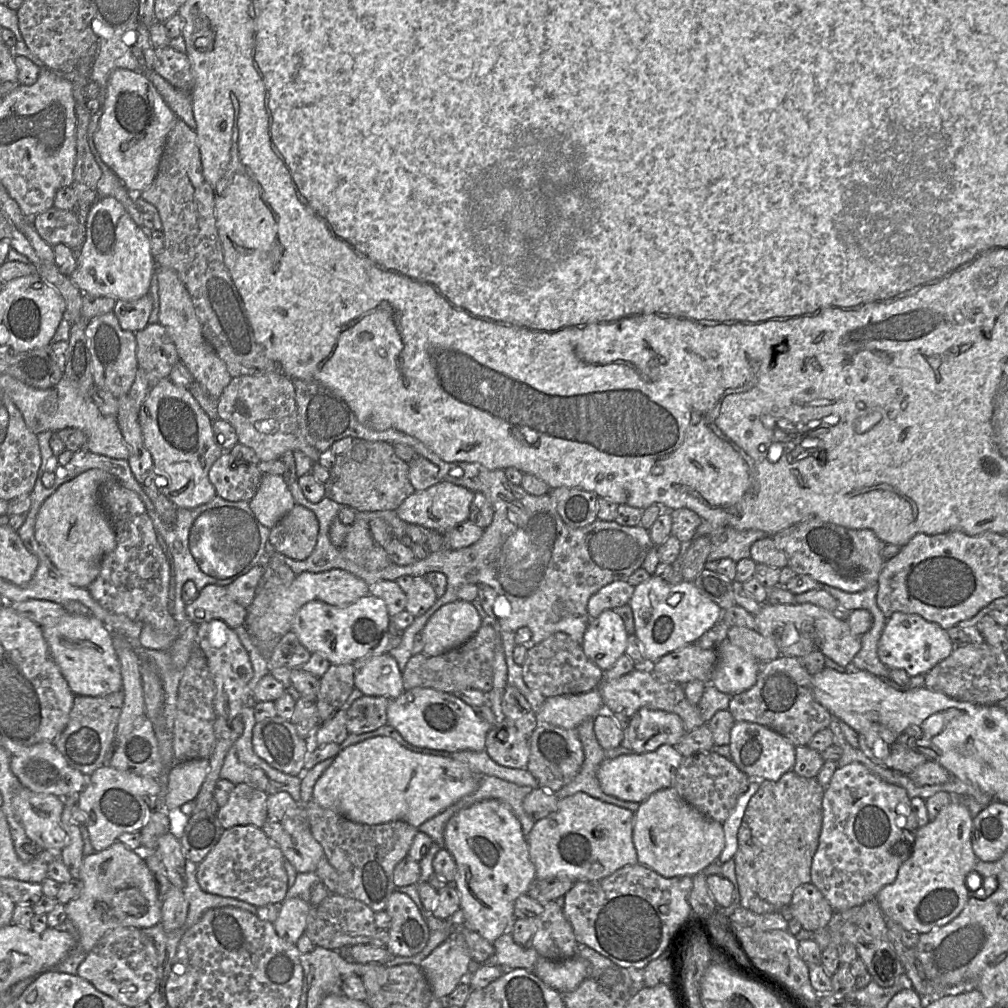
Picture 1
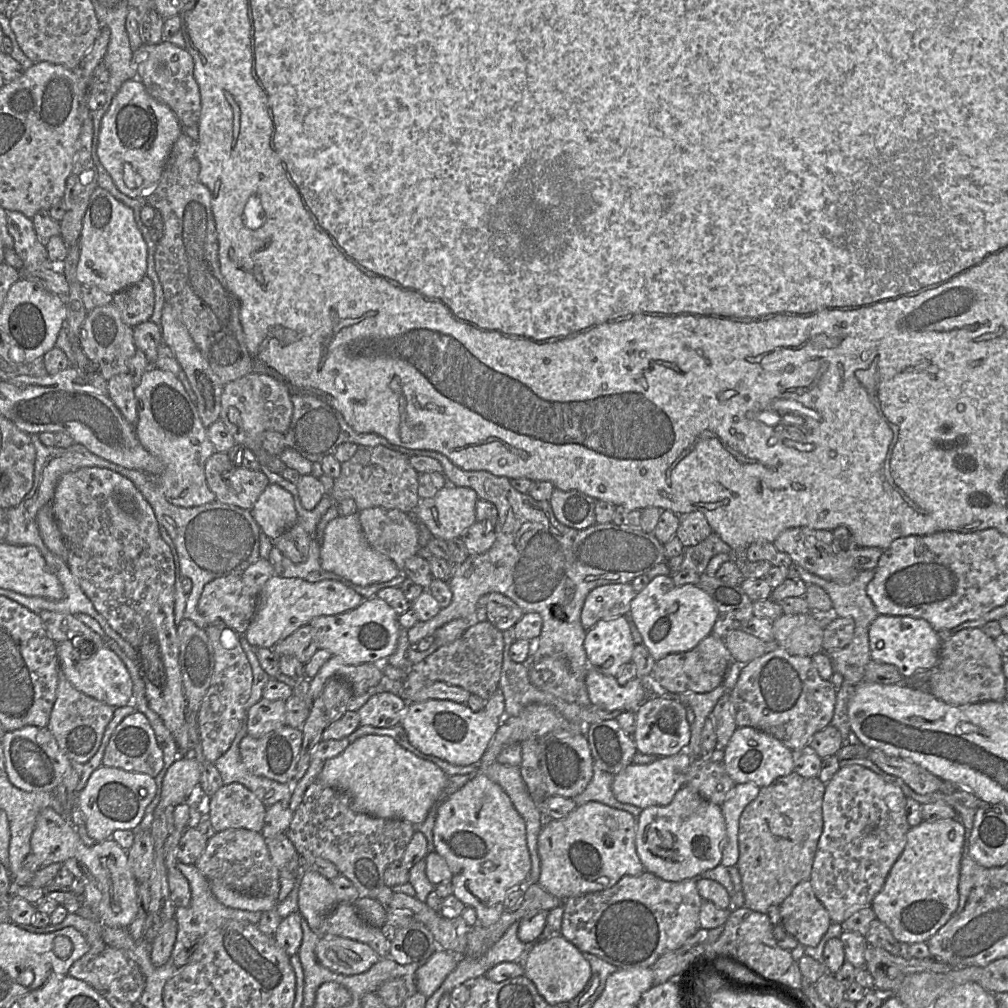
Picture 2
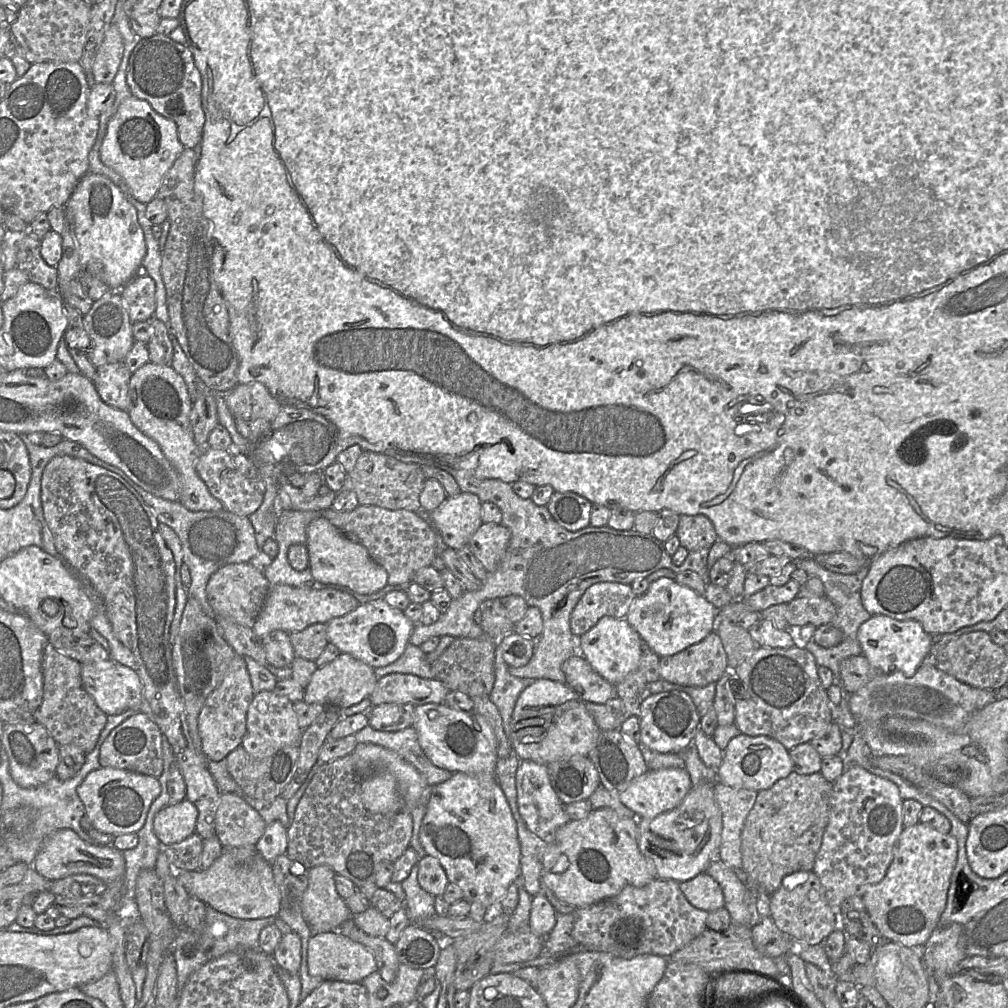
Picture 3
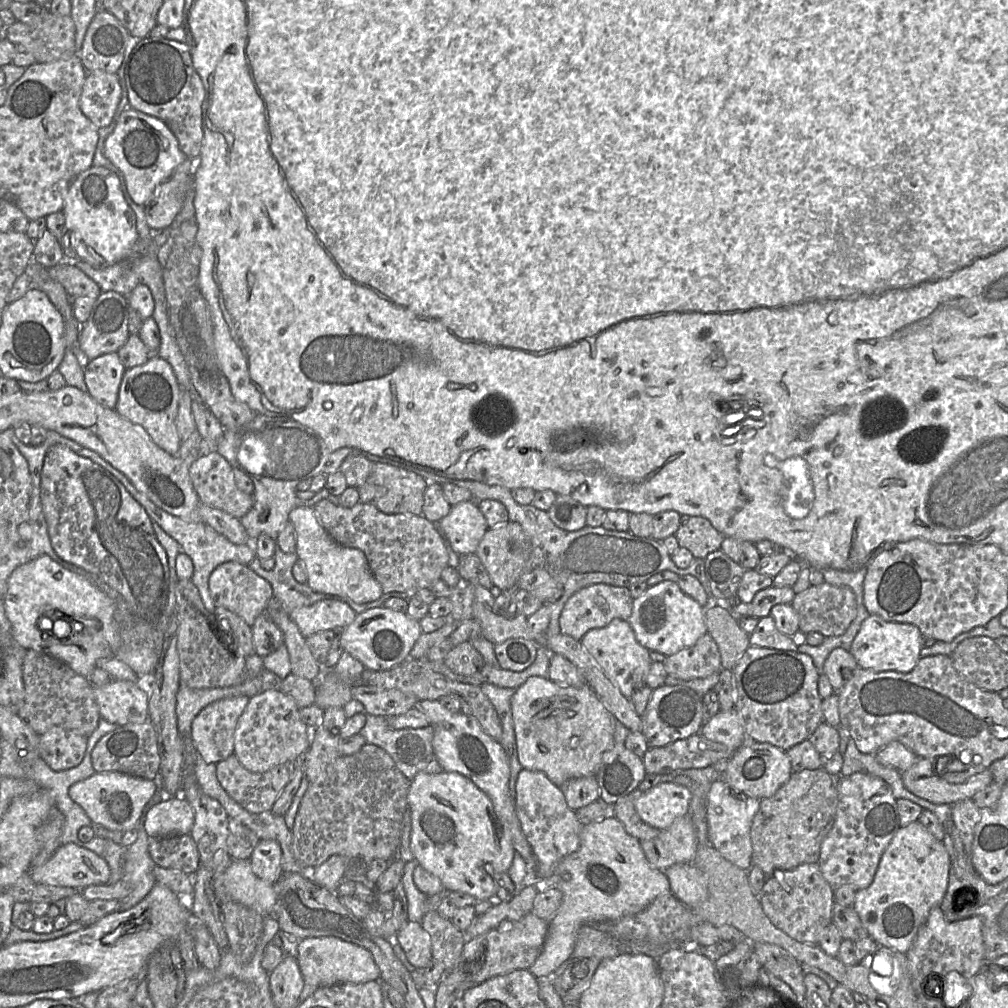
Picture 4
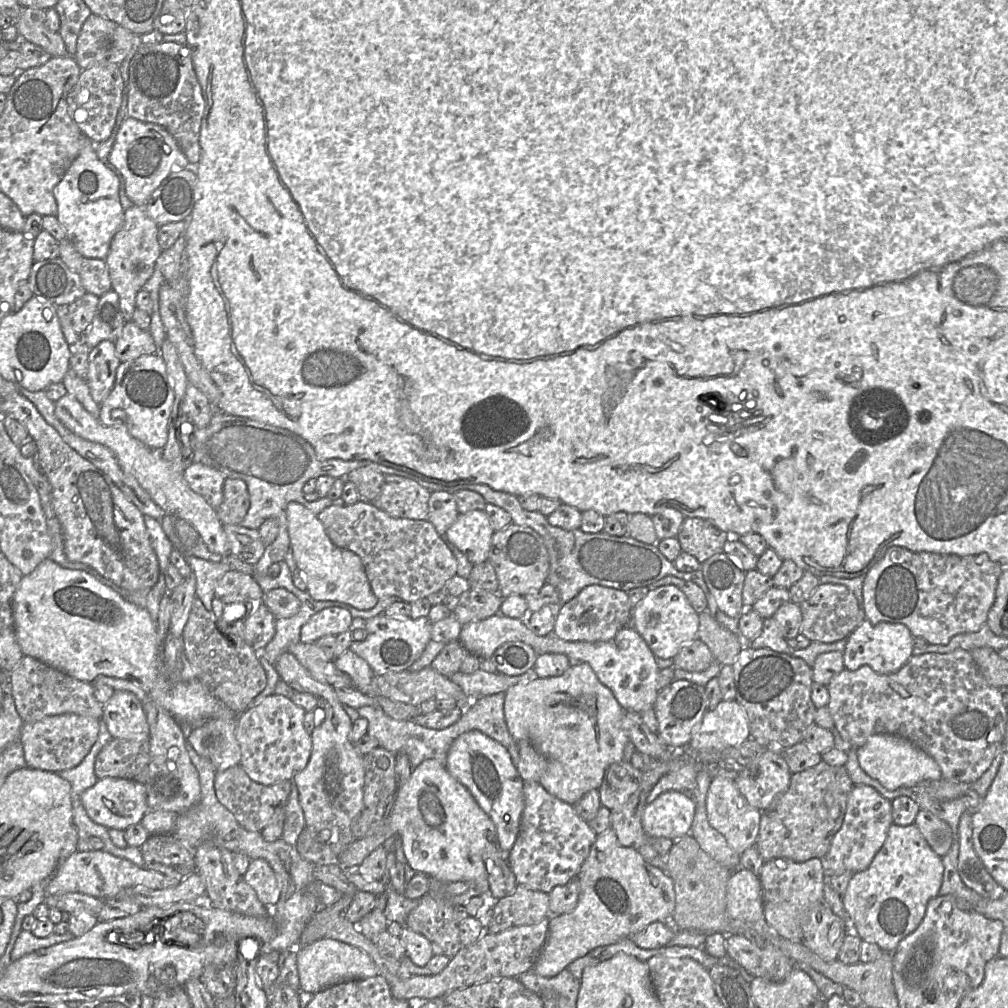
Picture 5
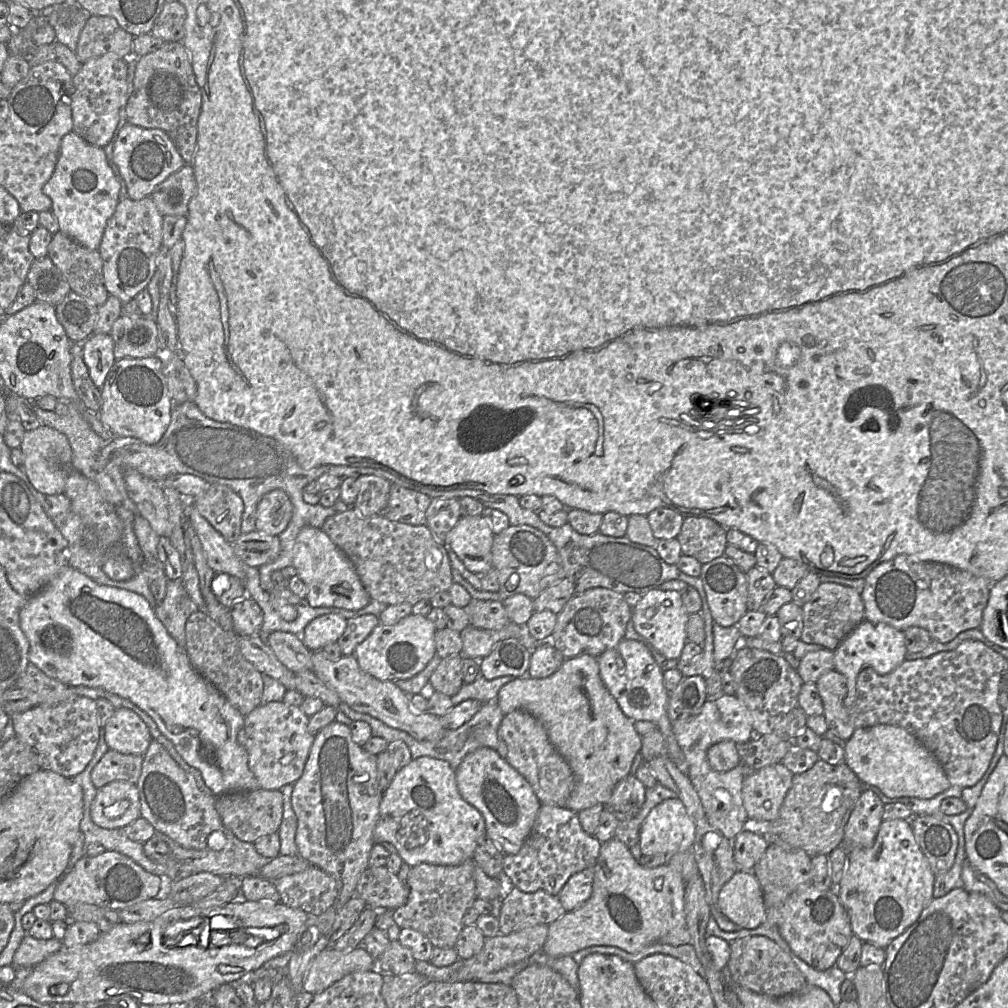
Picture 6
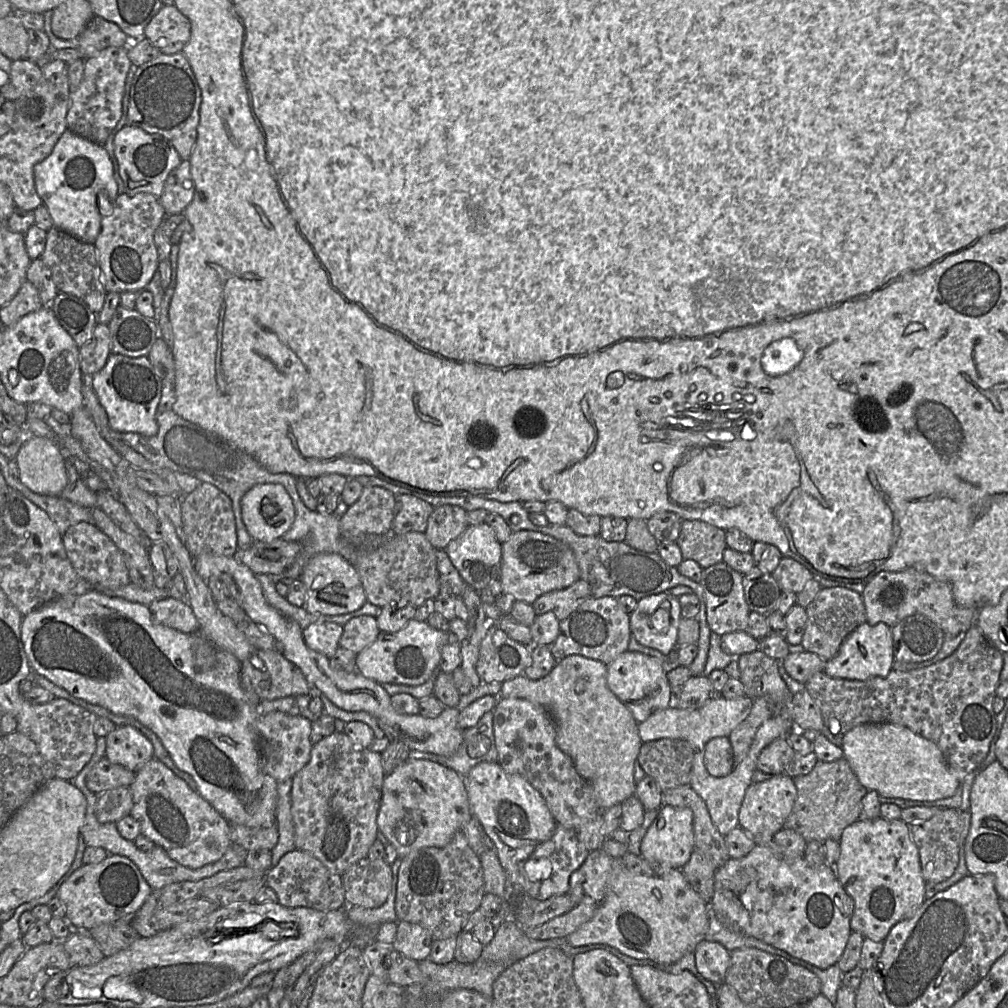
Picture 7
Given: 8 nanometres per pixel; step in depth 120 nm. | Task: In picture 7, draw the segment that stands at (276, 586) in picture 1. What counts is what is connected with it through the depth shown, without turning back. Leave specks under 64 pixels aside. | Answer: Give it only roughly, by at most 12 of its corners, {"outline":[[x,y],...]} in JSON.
{"outline":[[313,623],[302,630],[311,650],[331,658],[343,626]]}

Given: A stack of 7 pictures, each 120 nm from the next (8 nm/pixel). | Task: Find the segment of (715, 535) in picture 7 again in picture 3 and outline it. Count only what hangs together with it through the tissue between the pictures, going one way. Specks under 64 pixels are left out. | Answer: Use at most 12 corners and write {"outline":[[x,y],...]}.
{"outline":[[704,514],[680,515],[676,534],[689,551],[718,541]]}

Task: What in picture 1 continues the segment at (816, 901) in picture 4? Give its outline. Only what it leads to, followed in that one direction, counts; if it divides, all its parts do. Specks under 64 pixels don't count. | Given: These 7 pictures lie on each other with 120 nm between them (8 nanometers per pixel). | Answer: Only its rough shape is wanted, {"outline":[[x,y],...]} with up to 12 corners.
{"outline":[[811,882],[795,889],[793,918],[811,932],[827,926],[834,914]]}

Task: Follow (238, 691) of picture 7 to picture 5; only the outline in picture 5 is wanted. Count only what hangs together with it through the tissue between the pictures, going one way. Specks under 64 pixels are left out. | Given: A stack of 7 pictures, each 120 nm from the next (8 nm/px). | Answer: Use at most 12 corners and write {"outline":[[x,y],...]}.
{"outline":[[51,559],[13,598],[23,655],[141,688],[240,765],[238,716],[165,677],[157,621],[98,575]]}

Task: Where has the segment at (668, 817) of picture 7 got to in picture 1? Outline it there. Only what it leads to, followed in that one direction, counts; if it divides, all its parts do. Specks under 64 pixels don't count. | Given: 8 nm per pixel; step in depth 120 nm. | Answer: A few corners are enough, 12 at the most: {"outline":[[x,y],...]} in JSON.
{"outline":[[672,745],[604,759],[602,791],[641,803],[672,787],[683,755]]}

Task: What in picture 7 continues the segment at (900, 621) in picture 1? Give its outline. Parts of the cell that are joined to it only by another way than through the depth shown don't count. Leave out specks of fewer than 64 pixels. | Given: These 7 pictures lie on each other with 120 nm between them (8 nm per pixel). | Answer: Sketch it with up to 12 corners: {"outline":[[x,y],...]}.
{"outline":[[858,626],[823,672],[832,678],[886,677],[892,628]]}

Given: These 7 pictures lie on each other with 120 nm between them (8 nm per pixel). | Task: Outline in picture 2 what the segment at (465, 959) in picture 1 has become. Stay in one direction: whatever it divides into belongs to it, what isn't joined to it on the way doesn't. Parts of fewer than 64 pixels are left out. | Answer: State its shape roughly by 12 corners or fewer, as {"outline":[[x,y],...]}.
{"outline":[[438,949],[415,973],[432,996],[464,957]]}

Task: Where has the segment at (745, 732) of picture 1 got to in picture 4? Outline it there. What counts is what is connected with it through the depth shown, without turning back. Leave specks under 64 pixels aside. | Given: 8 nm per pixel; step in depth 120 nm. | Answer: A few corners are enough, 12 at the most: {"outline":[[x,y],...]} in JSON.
{"outline":[[747,739],[722,779],[761,800],[792,773],[786,751]]}

